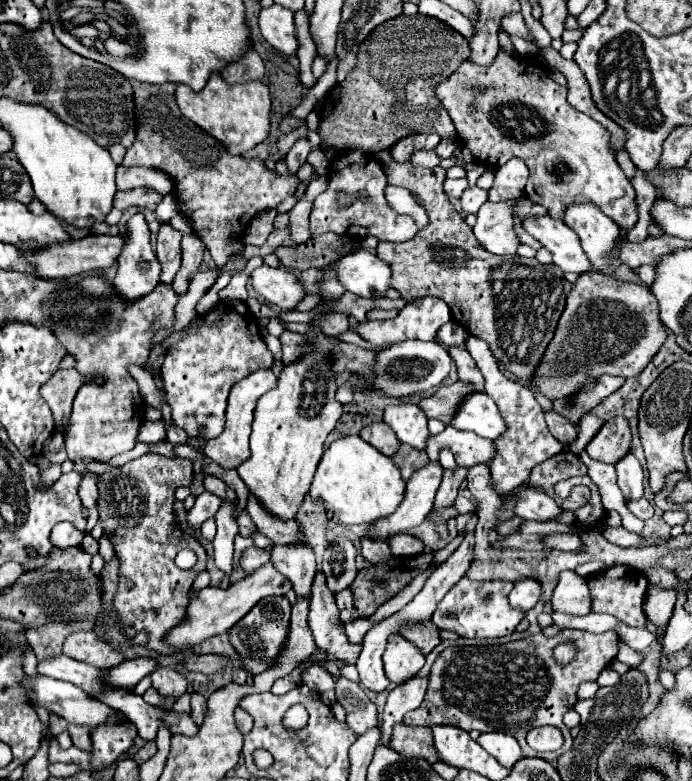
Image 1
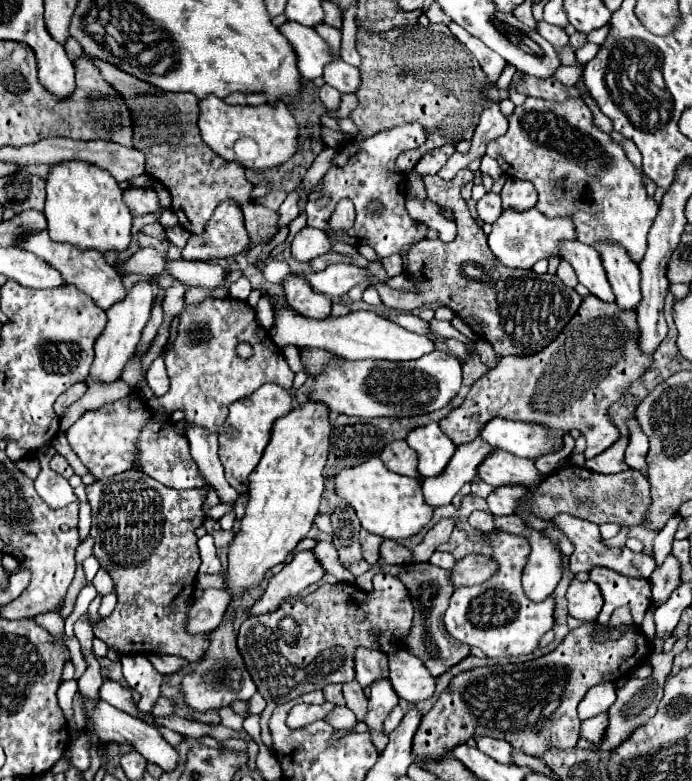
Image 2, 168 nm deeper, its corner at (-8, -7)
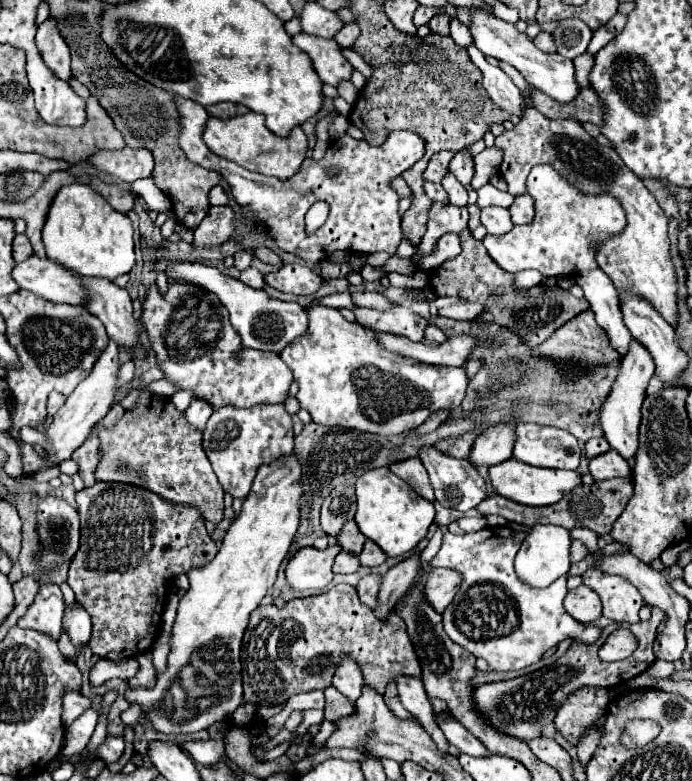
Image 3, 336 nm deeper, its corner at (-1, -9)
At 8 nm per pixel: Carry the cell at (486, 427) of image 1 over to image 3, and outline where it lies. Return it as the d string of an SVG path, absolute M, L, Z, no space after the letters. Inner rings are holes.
M519 423L517 425L517 441L513 449L513 457L533 467L549 467L549 469L571 469L577 471L581 463L581 447L571 433L565 433L557 427L543 427L537 423Z

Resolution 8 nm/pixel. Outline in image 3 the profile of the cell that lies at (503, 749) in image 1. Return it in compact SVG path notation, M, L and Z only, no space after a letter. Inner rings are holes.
M455 717L443 719L439 723L439 727L445 733L447 741L453 743L461 753L467 753L467 755L473 755L473 757L485 757L485 755L489 755L485 745L481 745L481 741L477 737L473 737Z

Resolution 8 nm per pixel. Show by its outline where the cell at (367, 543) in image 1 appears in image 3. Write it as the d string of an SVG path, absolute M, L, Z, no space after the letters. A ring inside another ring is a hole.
M349 519L349 521L345 521L343 529L339 531L337 541L341 543L341 547L345 551L351 551L351 553L359 555L361 553L361 545L365 543L365 535L357 529L357 523L353 519Z

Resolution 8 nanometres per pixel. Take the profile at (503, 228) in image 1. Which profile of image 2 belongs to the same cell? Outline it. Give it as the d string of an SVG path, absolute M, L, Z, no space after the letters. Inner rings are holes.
M538 209L528 211L502 211L500 219L492 225L492 233L488 235L488 247L494 257L504 267L520 267L532 269L538 259L548 259L550 255L558 255L558 243L562 239L576 239L574 223L568 217L548 219Z

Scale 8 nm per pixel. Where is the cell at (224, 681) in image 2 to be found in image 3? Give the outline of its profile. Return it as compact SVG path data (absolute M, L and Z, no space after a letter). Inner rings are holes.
M293 455L283 457L271 465L263 465L257 471L253 487L243 501L241 513L231 523L229 531L223 537L219 553L201 567L189 569L189 589L181 597L177 607L177 617L171 629L167 669L157 671L153 687L127 687L125 699L131 705L139 705L143 719L163 735L189 735L201 729L207 729L215 721L227 719L239 707L243 697L241 687L241 641L249 625L249 615L259 607L261 599L267 595L277 579L281 561L289 553L291 541L299 527L299 499L301 499L301 465Z

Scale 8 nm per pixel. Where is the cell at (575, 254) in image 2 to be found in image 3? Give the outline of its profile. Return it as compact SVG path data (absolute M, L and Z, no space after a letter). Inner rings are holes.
M601 269L581 273L577 283L585 291L585 299L591 303L591 311L595 313L597 325L607 333L613 349L621 357L625 357L629 353L633 335L623 323L621 301L619 293L613 289L613 283L609 281L609 277L605 277Z

